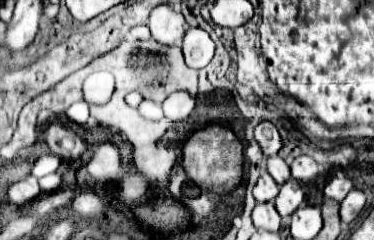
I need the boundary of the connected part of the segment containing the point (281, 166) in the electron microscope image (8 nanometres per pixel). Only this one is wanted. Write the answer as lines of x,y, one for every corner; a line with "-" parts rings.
275,155
275,157
269,157
269,159
267,159
267,169
269,169
271,177
277,181
277,185
283,185
283,183
291,177
289,165
287,165
287,163
285,163
285,159
281,159
279,155

